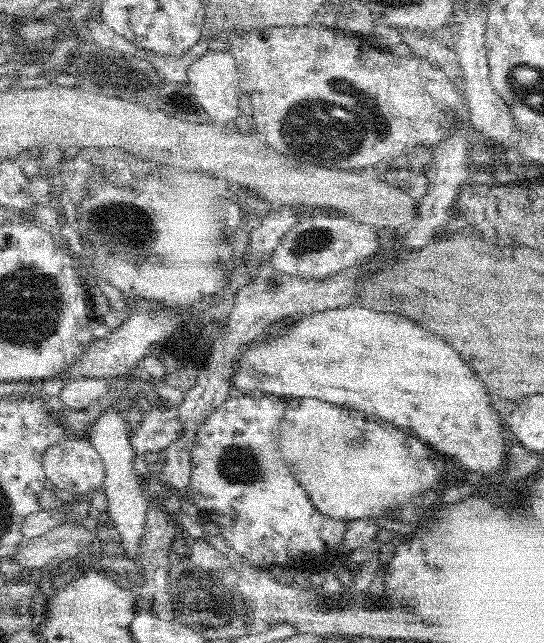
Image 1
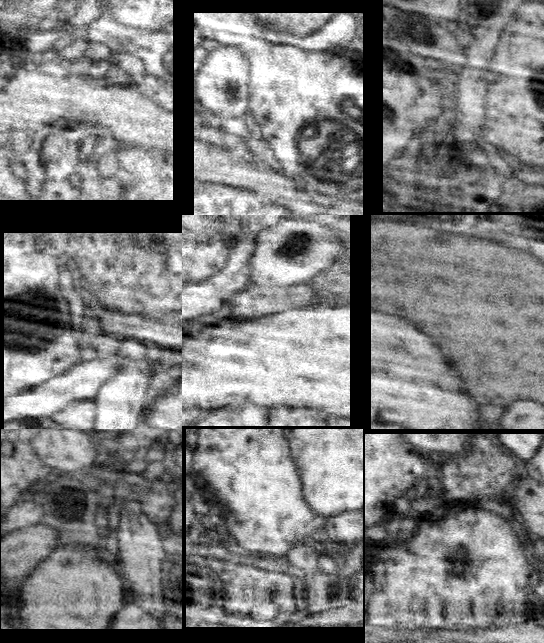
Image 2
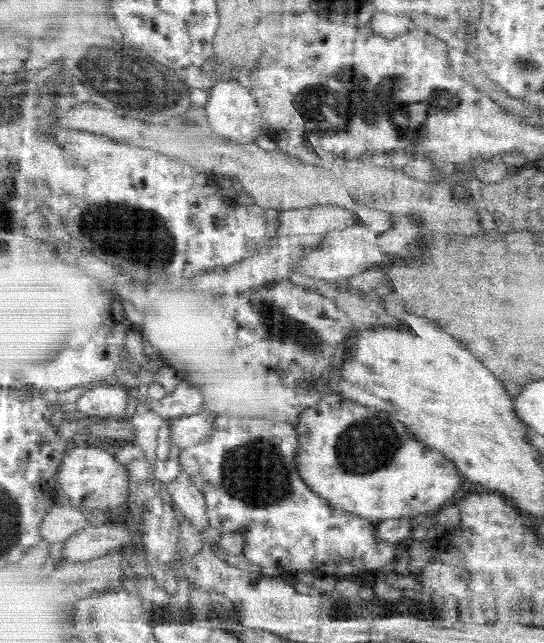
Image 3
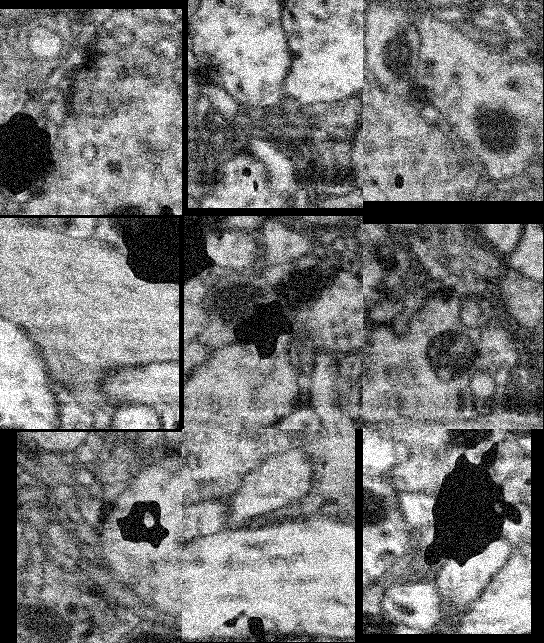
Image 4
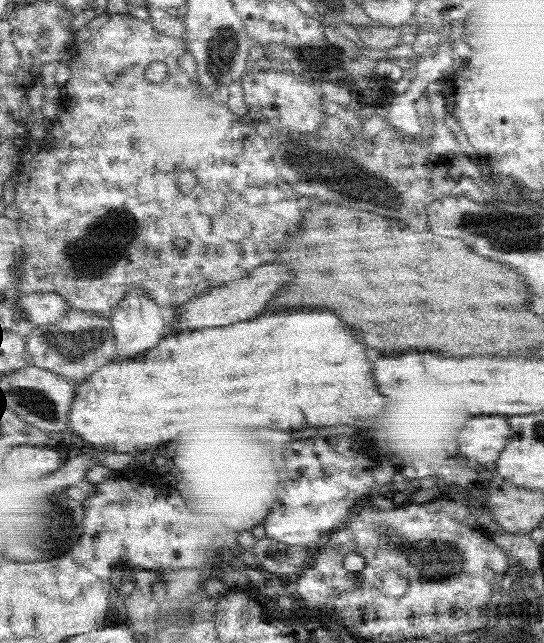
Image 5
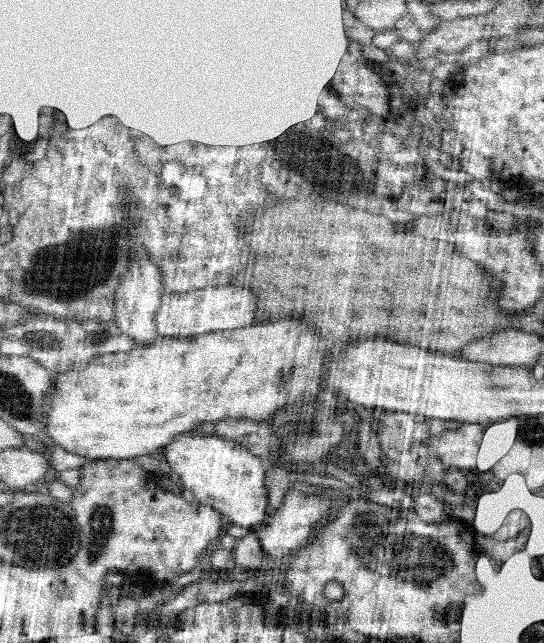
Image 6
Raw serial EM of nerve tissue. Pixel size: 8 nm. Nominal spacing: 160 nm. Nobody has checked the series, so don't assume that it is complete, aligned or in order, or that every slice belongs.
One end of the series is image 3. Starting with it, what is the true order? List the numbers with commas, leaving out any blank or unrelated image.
3, 1, 2, 4, 5, 6

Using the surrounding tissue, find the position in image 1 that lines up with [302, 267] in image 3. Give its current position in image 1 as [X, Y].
[295, 256]

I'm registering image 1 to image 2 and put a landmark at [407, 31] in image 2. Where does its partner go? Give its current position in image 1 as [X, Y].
[388, 33]

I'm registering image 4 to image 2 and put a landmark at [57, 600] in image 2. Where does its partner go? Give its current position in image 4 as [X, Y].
[240, 402]

